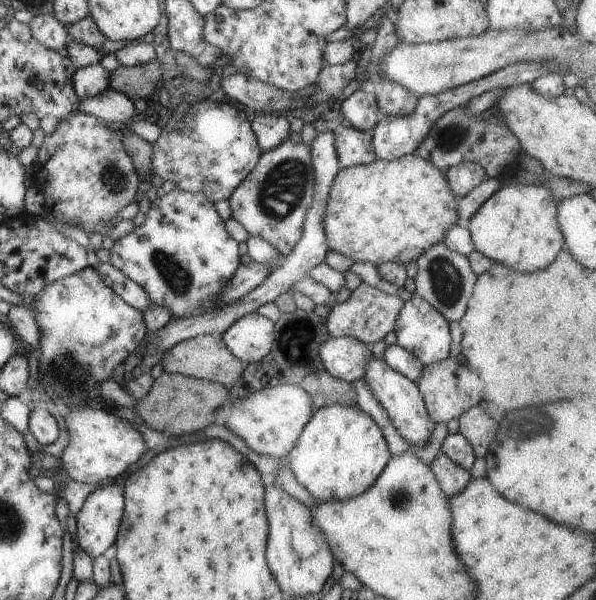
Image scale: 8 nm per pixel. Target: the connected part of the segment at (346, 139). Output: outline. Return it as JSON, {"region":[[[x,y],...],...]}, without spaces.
{"region":[[[346,123],[340,124],[334,131],[335,147],[342,168],[369,165],[376,160],[369,133],[364,133]]]}

